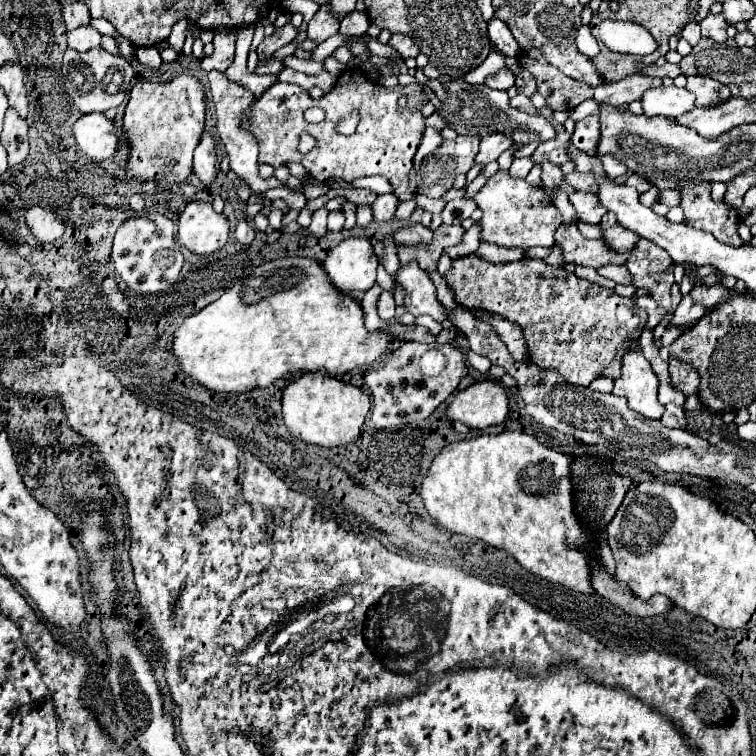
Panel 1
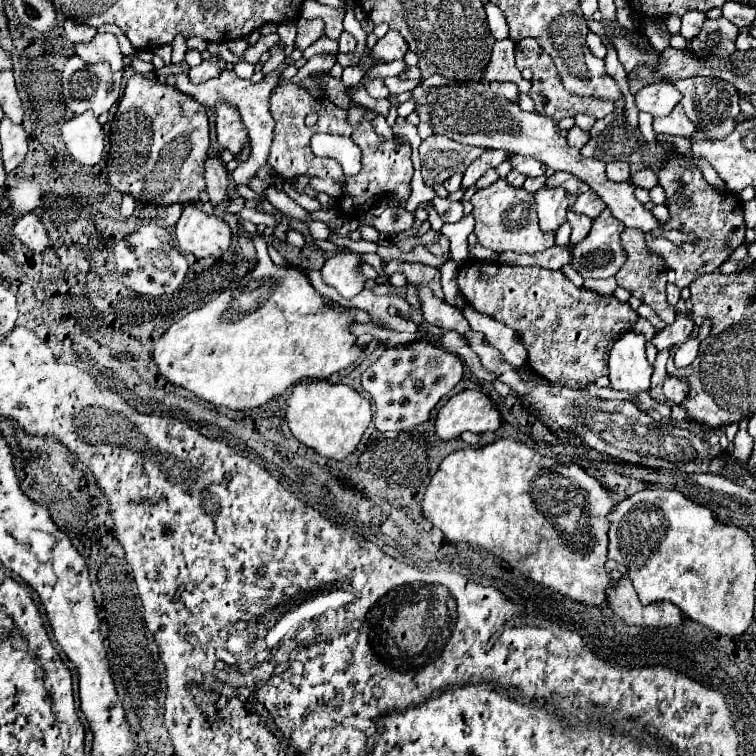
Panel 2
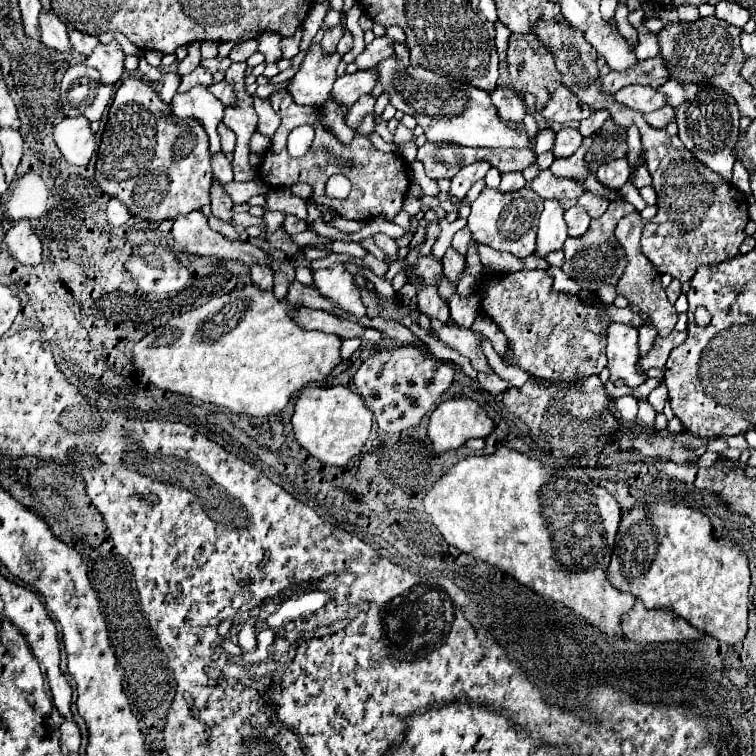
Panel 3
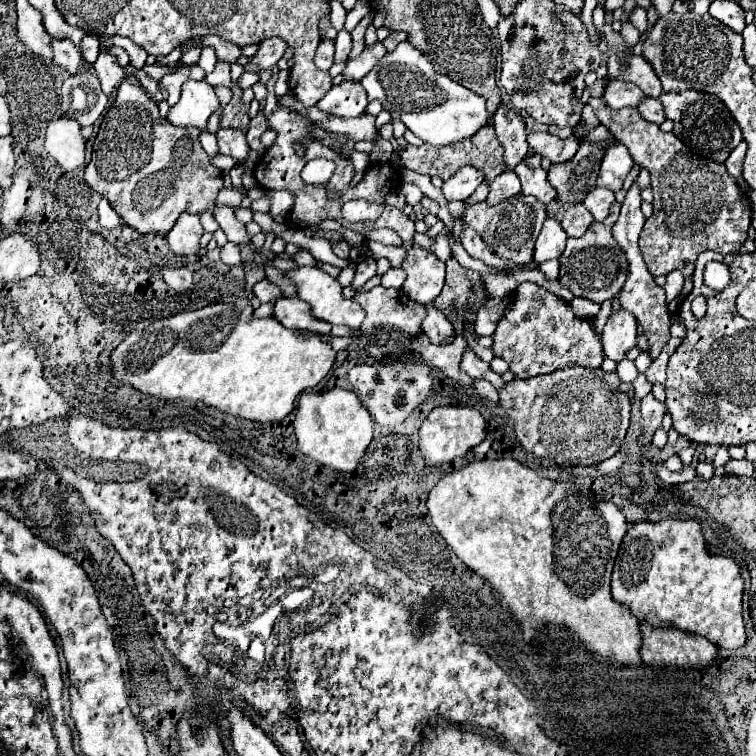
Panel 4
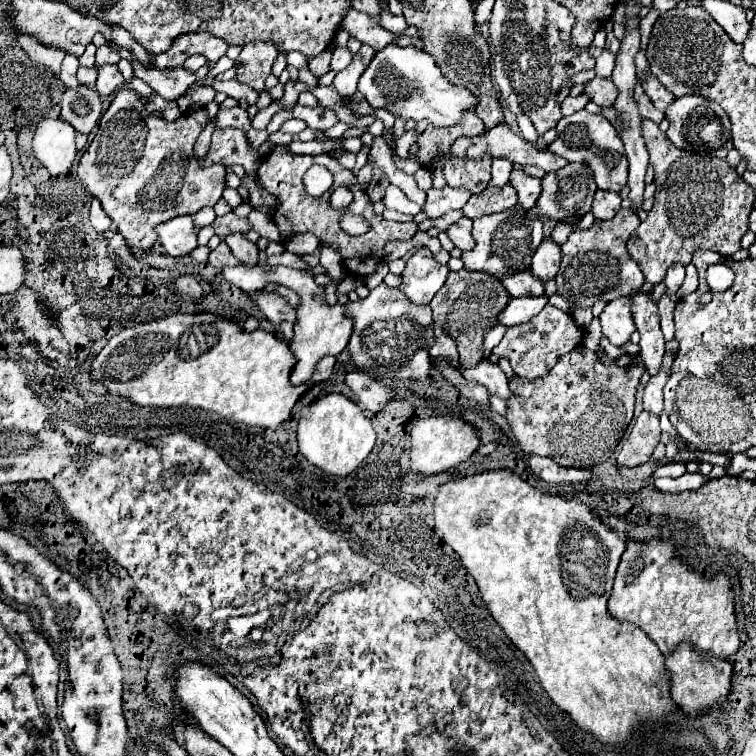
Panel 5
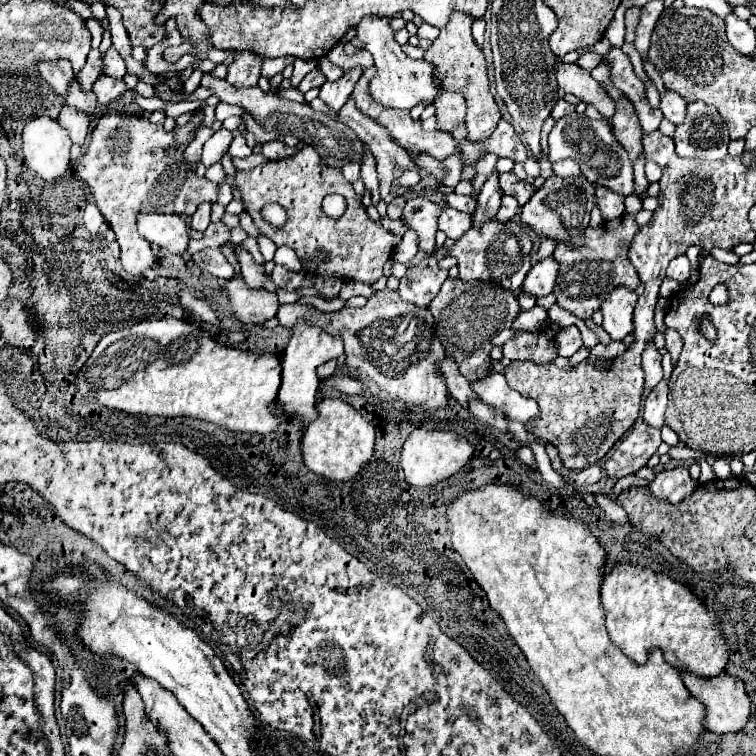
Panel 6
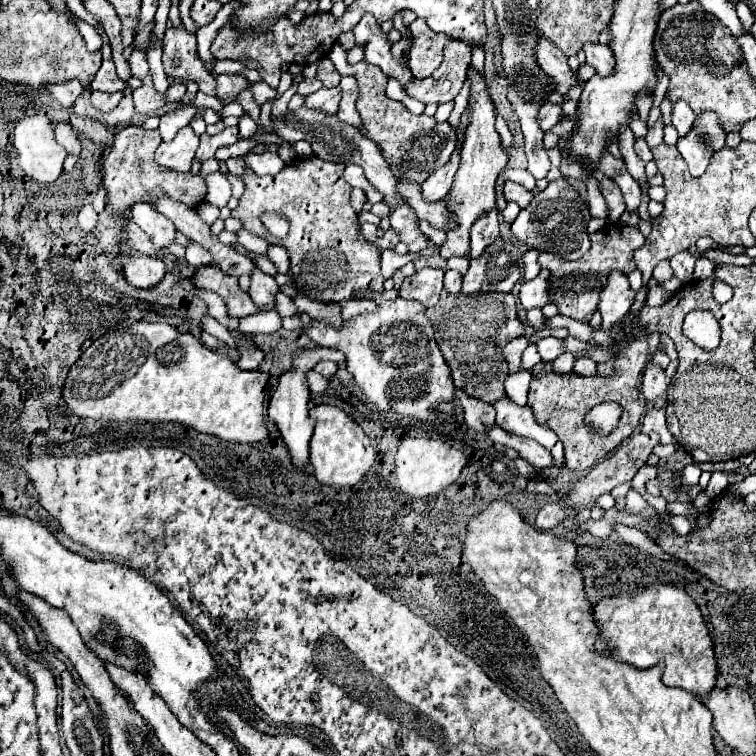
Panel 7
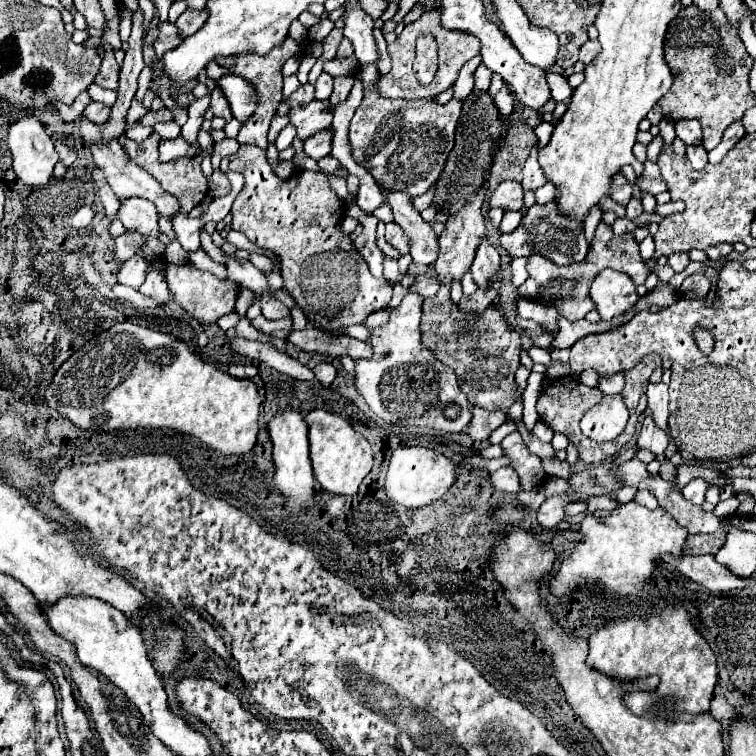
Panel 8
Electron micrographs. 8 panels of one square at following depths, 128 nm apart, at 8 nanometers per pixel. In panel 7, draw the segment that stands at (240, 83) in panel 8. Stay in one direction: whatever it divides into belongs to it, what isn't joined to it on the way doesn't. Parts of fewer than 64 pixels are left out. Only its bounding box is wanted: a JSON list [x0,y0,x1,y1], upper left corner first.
[238,82,276,138]

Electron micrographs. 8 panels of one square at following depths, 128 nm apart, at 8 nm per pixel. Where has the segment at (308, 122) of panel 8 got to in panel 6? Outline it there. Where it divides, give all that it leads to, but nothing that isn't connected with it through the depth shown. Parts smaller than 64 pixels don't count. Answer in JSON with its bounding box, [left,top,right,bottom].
[318,68,362,112]

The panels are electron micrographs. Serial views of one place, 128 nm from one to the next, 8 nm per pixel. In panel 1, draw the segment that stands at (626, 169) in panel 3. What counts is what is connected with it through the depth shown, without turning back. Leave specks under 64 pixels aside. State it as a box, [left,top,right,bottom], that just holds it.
[600,158,626,178]

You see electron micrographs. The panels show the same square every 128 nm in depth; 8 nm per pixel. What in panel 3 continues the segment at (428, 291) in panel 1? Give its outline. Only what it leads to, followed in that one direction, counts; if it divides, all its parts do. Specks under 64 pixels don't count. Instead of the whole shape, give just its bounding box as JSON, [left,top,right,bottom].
[432,322,494,374]

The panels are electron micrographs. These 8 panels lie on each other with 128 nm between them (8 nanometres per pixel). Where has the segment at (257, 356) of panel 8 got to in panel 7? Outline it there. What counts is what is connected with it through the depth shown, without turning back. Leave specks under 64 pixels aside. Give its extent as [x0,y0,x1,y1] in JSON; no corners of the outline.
[204,316,328,392]

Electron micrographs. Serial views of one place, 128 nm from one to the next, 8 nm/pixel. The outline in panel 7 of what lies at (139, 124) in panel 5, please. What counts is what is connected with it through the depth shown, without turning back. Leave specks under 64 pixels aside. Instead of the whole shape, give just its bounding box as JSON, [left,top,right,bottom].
[104,126,206,290]

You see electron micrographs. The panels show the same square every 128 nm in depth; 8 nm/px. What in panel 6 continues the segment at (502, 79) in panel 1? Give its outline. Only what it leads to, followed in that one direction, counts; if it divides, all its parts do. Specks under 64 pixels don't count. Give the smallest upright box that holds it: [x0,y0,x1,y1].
[472,172,500,230]

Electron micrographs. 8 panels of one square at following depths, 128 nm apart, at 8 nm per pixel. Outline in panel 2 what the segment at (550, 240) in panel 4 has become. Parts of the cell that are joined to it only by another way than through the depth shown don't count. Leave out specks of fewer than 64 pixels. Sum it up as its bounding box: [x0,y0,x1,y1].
[536,186,570,234]

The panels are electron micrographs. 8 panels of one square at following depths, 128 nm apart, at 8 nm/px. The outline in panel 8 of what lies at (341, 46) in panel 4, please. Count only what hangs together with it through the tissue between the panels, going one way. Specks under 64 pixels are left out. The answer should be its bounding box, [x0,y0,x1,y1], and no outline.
[314,72,332,100]

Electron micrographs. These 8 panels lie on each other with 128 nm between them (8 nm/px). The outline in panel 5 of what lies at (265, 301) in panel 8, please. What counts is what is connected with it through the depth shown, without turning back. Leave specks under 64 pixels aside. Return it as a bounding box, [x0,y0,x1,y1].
[226,232,258,266]

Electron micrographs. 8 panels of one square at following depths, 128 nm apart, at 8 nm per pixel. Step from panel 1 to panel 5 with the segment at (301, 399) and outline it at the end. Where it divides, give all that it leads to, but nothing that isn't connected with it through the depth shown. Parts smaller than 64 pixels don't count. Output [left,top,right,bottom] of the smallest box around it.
[298,394,376,476]

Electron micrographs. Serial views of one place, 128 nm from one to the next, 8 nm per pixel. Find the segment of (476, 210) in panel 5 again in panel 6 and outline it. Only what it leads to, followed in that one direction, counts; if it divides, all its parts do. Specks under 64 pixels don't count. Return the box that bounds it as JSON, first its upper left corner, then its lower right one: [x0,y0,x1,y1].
[446,194,518,222]

